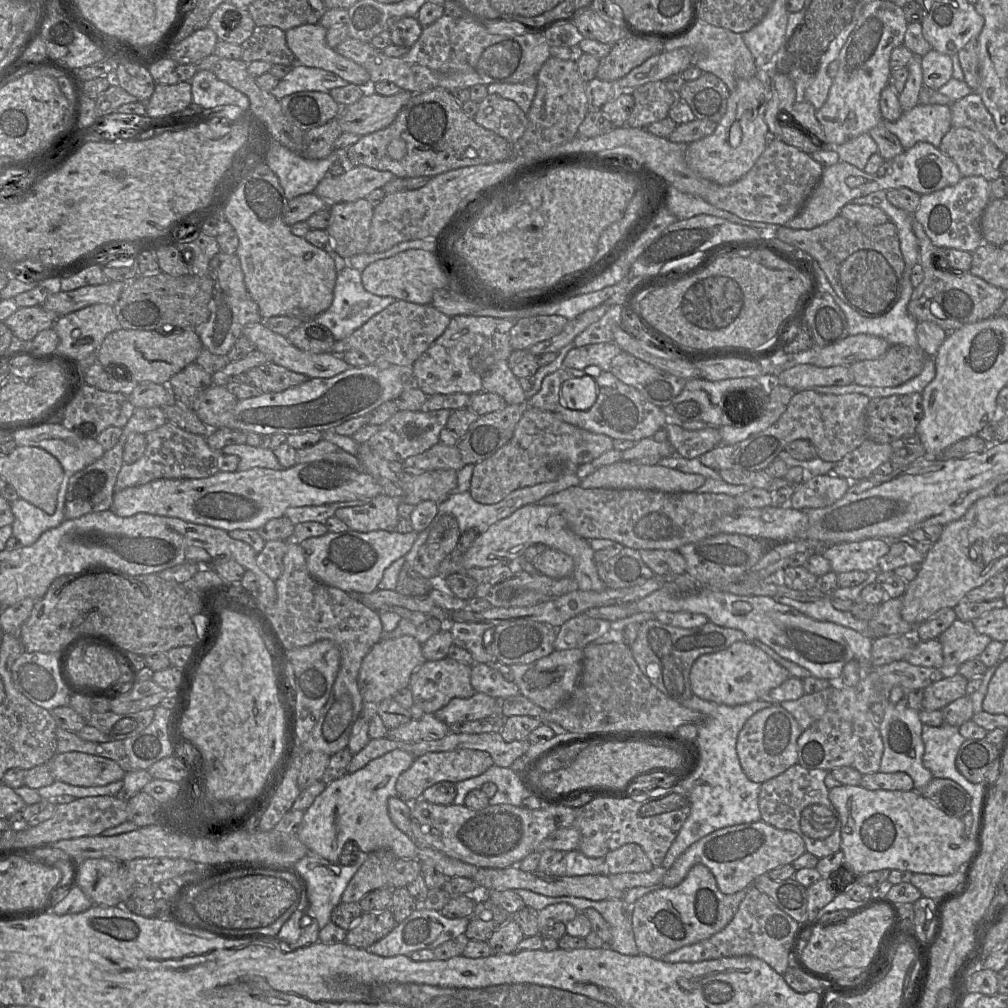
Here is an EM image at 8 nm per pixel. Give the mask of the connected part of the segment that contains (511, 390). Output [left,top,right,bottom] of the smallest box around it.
[483,360,526,405]

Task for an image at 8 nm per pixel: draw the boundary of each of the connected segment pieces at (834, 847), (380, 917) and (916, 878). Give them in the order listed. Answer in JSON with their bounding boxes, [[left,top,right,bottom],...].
[[759,763,841,859],[345,909,396,949],[910,863,965,904]]

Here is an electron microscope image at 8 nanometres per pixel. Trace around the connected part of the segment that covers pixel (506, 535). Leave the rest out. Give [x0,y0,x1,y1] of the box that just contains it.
[438,503,606,591]

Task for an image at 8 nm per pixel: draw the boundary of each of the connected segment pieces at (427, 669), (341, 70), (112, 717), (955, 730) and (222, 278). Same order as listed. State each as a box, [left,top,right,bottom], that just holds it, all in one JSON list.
[[409,657,474,714],[285,23,370,87],[68,695,155,740],[922,723,983,822],[197,253,264,356]]

